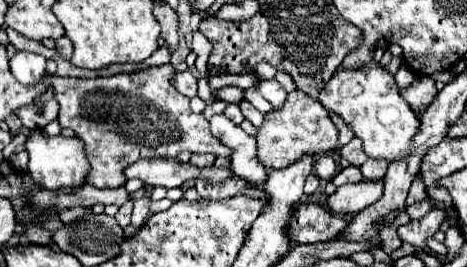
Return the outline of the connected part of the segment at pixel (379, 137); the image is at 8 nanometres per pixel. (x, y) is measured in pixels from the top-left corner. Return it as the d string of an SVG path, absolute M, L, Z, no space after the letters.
M368 62L360 70L336 70L324 90L320 90L318 100L324 104L324 108L342 114L344 122L362 140L362 148L368 158L380 158L388 162L408 158L412 138L420 128L420 120L402 100L394 76L376 62Z

